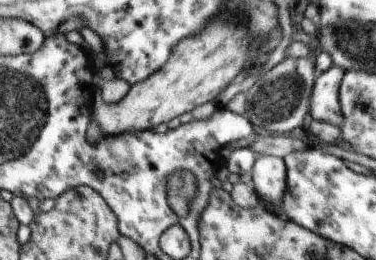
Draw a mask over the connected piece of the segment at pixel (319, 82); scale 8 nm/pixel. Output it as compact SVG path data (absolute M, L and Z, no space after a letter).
M332 65L320 76L316 76L311 92L310 116L315 121L340 125L341 110L338 102L338 89L343 70Z

